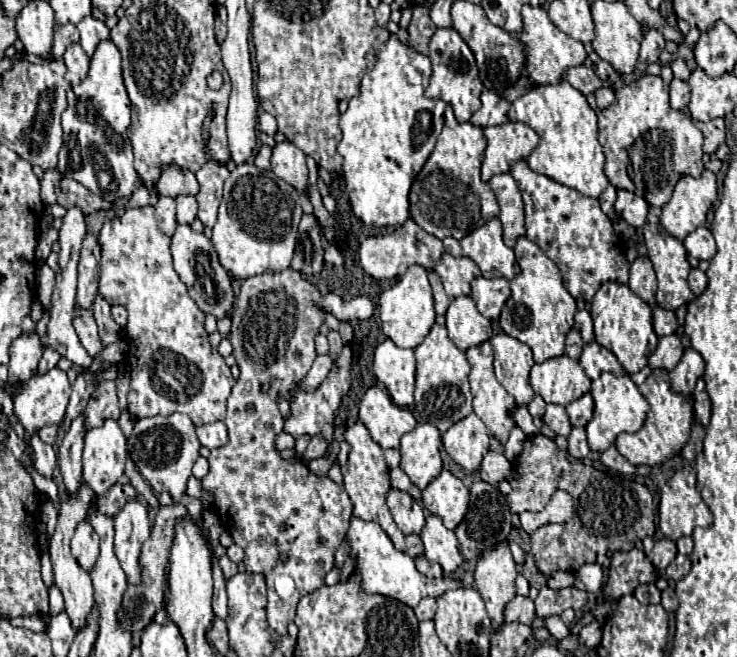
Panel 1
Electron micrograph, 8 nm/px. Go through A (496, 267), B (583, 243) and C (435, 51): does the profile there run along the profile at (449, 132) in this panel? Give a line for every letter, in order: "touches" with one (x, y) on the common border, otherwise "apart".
A: touches (478, 227)
B: apart
C: touches (454, 115)

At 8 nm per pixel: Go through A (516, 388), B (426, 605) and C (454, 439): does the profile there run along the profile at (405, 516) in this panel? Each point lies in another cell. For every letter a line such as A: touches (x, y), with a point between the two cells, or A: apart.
A: apart
B: apart
C: apart

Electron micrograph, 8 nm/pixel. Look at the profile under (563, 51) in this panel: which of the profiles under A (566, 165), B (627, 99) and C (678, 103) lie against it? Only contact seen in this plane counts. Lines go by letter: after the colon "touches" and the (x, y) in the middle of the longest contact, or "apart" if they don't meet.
A: touches (550, 83)
B: apart
C: apart

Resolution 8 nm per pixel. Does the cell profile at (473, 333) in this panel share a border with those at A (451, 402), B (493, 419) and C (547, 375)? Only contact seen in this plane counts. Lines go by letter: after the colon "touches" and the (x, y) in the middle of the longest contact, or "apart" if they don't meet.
A: touches (452, 341)
B: touches (477, 345)
C: apart

